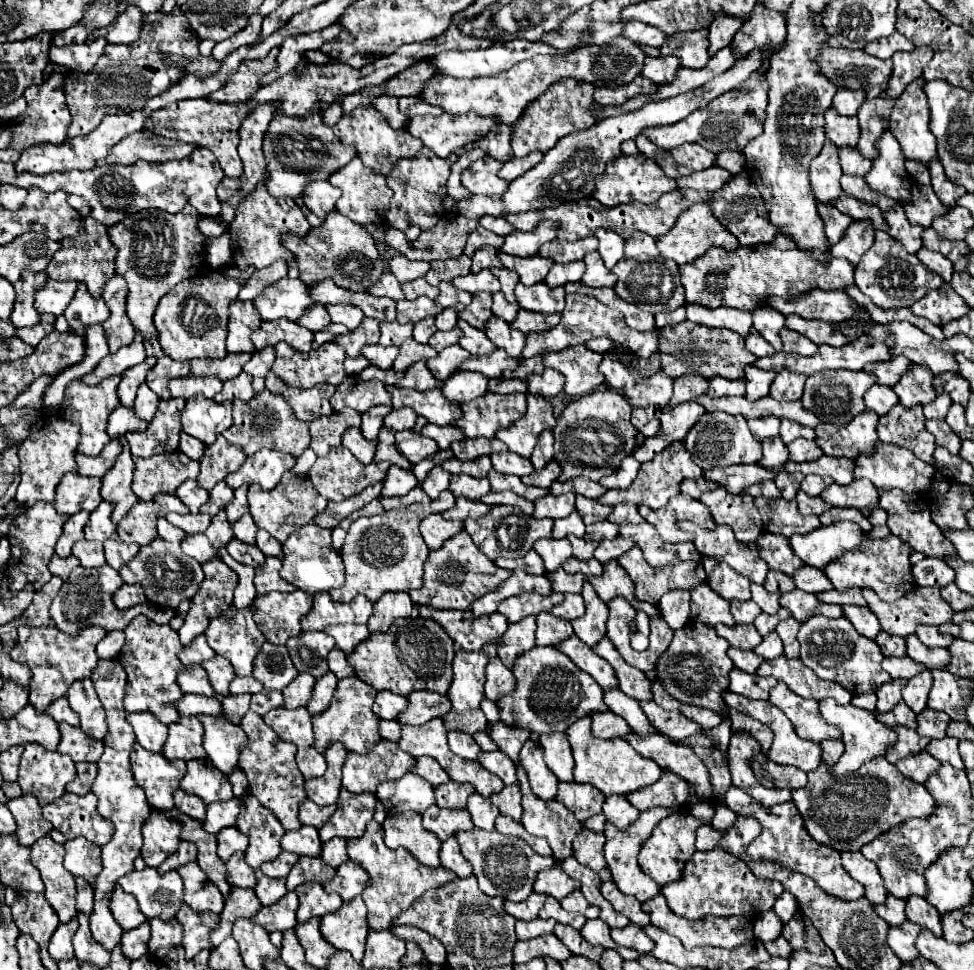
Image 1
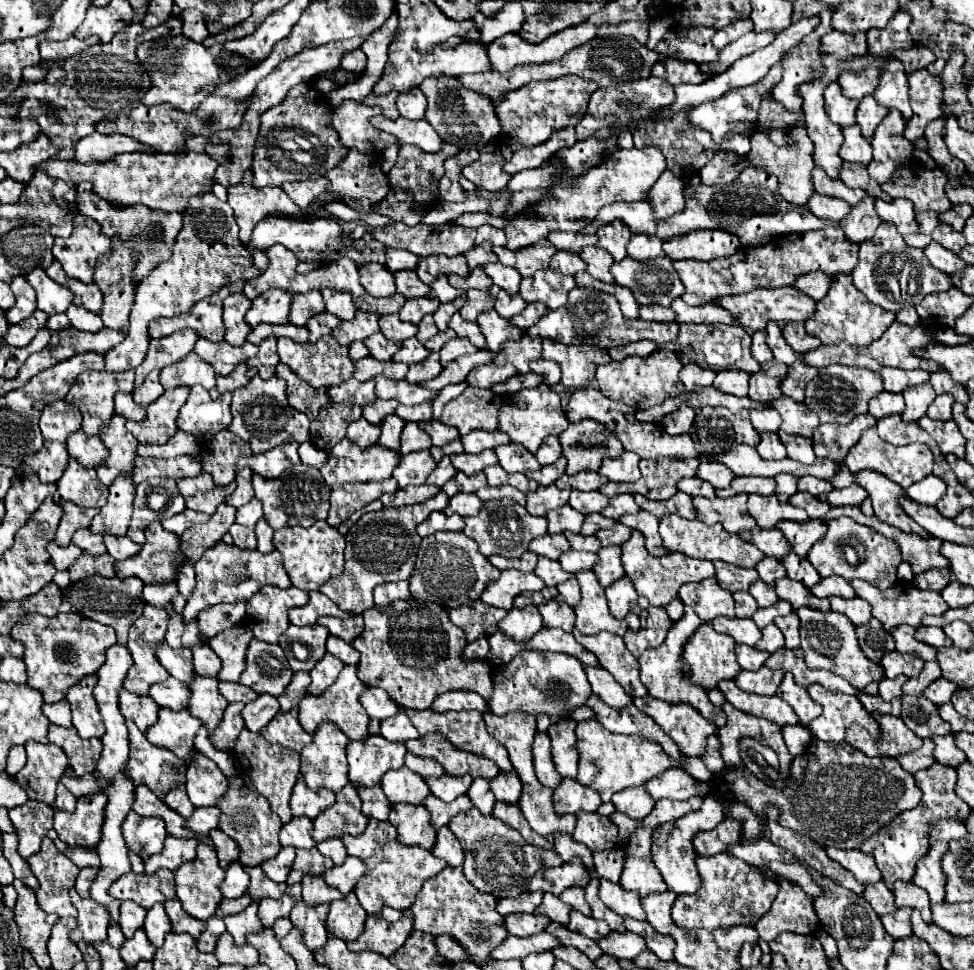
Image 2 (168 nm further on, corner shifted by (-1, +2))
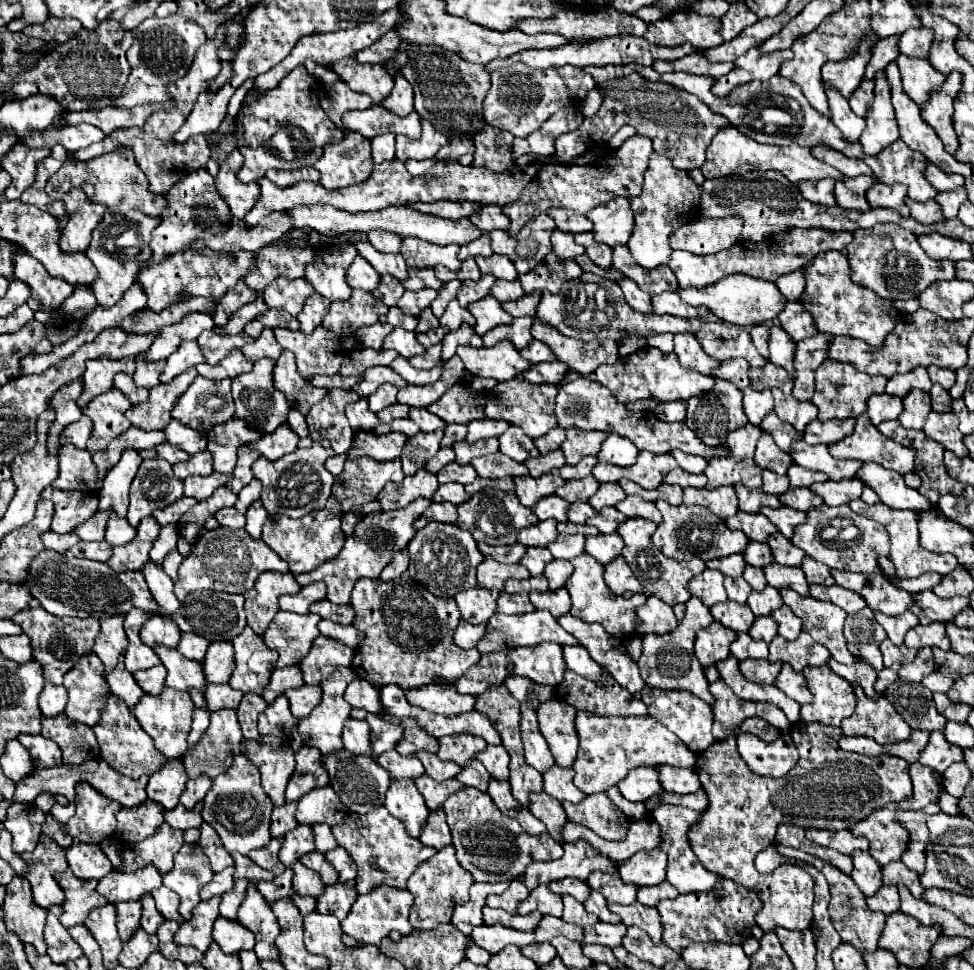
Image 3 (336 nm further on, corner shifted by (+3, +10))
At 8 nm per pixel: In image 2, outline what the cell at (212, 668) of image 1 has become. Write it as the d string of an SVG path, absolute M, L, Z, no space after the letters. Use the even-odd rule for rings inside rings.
M208 644L194 646L192 662L194 662L194 672L200 676L216 676L222 666L220 658L214 654L214 650Z

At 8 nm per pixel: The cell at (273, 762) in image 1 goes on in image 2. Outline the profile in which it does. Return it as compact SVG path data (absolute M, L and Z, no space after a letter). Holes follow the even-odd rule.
M244 728L242 734L238 736L238 742L234 748L234 758L240 766L240 772L254 782L256 790L260 794L264 794L264 798L270 802L272 810L280 816L280 820L284 824L290 822L292 820L290 794L292 794L292 788L294 788L298 772L300 772L300 754L294 750L286 750L284 746L270 744L262 738L260 732L250 732Z

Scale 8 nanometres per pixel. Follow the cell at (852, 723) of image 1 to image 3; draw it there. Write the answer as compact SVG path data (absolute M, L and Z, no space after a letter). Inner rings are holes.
M822 666L822 670L806 668L804 676L808 680L808 690L814 696L814 702L802 706L800 710L802 722L838 726L846 716L850 716L856 710L854 688L844 678L838 678L830 668L826 666Z

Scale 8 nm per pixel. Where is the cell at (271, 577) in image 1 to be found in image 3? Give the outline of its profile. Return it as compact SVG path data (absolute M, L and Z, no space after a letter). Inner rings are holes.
M216 528L216 530L204 530L198 538L198 542L192 546L192 554L184 558L178 570L178 580L174 584L174 594L182 602L190 592L196 590L218 590L218 592L230 592L230 594L244 594L254 586L256 578L262 572L288 572L288 566L266 542L250 538L246 530L234 530L234 528Z

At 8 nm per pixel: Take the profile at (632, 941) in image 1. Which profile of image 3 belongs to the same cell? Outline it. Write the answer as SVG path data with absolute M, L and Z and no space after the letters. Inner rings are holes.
M598 922L594 924L590 930L586 930L586 944L604 944L604 946L620 946L622 938L626 934L626 926L622 924L606 924L606 922Z

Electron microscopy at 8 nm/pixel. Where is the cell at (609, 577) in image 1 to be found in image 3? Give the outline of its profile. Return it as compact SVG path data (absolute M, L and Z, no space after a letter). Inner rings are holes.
M618 532L614 534L598 534L594 538L586 538L586 552L596 558L600 564L610 564L614 558L622 554L624 542Z

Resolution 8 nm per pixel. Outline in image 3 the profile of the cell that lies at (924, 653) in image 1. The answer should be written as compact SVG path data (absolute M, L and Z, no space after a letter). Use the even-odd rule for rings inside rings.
M910 610L896 617L886 616L886 614L878 614L876 612L876 620L882 624L882 628L886 630L888 638L896 646L902 646L904 644L904 634L919 624L918 618Z

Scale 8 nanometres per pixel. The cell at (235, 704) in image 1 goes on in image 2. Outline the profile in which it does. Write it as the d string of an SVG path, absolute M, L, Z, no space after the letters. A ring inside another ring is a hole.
M234 702L234 704L228 704L228 708L224 710L224 718L218 724L218 730L214 730L214 734L210 734L210 742L216 750L228 752L228 754L234 752L234 742L244 728L244 722L240 716L242 708L244 708L242 702Z

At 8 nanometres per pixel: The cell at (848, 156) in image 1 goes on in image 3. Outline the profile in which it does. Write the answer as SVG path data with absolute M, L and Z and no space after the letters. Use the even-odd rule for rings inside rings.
M826 86L826 94L828 94L828 102L830 102L830 112L832 112L832 122L834 126L842 132L842 138L850 144L858 142L864 128L866 128L866 122L864 118L858 118L850 106L848 106L848 100L842 98L842 94L838 94L836 90L830 90L830 86Z

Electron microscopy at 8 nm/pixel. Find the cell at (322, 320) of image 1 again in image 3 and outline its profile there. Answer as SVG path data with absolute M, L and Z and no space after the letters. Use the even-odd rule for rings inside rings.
M276 278L264 292L262 296L266 298L266 304L270 308L286 310L292 316L298 316L302 310L306 298L314 292L310 282L306 278L298 280L288 280L288 278Z

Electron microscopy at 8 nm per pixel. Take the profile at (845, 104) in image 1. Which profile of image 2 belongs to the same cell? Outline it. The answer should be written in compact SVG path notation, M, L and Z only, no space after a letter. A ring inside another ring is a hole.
M878 66L864 68L860 72L844 72L838 82L842 86L842 92L852 100L862 100L866 94L872 94L880 82L882 70Z

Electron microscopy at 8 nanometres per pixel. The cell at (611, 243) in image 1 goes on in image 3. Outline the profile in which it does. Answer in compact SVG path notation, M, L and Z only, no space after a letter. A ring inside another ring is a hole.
M612 198L610 202L594 208L588 218L594 224L594 240L612 248L618 244L626 244L634 226L628 198Z

